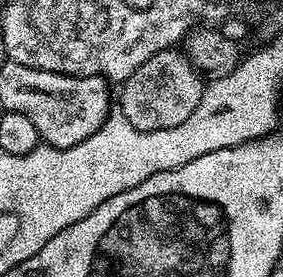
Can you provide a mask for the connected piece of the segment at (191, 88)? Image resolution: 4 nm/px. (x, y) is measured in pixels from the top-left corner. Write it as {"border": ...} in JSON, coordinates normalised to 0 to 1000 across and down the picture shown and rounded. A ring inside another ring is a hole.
{"border":[[[615,173],[569,181],[562,195],[495,231],[473,271],[428,300],[424,408],[452,433],[452,448],[466,448],[466,462],[484,469],[622,462],[622,448],[650,448],[650,433],[678,419],[693,375],[707,375],[717,321],[717,285],[654,191]]]}

